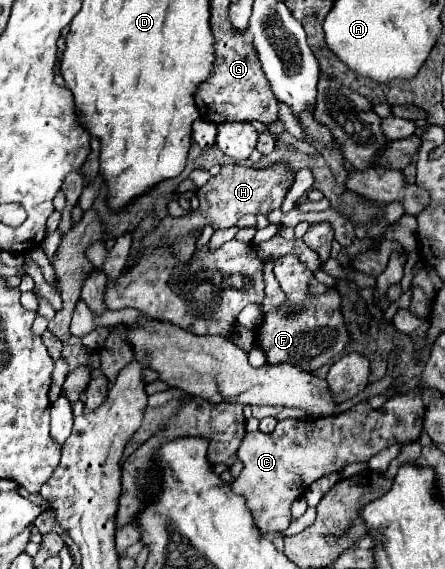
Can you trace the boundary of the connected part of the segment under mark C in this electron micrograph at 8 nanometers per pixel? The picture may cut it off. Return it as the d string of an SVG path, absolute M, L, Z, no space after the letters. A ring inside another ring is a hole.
M413 390L393 396L377 410L359 402L351 410L331 418L285 418L279 420L277 428L269 434L261 430L247 432L237 452L243 470L231 488L247 500L247 508L261 534L283 532L291 522L289 506L295 498L305 494L303 490L325 474L339 472L347 464L369 462L371 456L397 442L415 440L423 430L424 413L419 392Z

